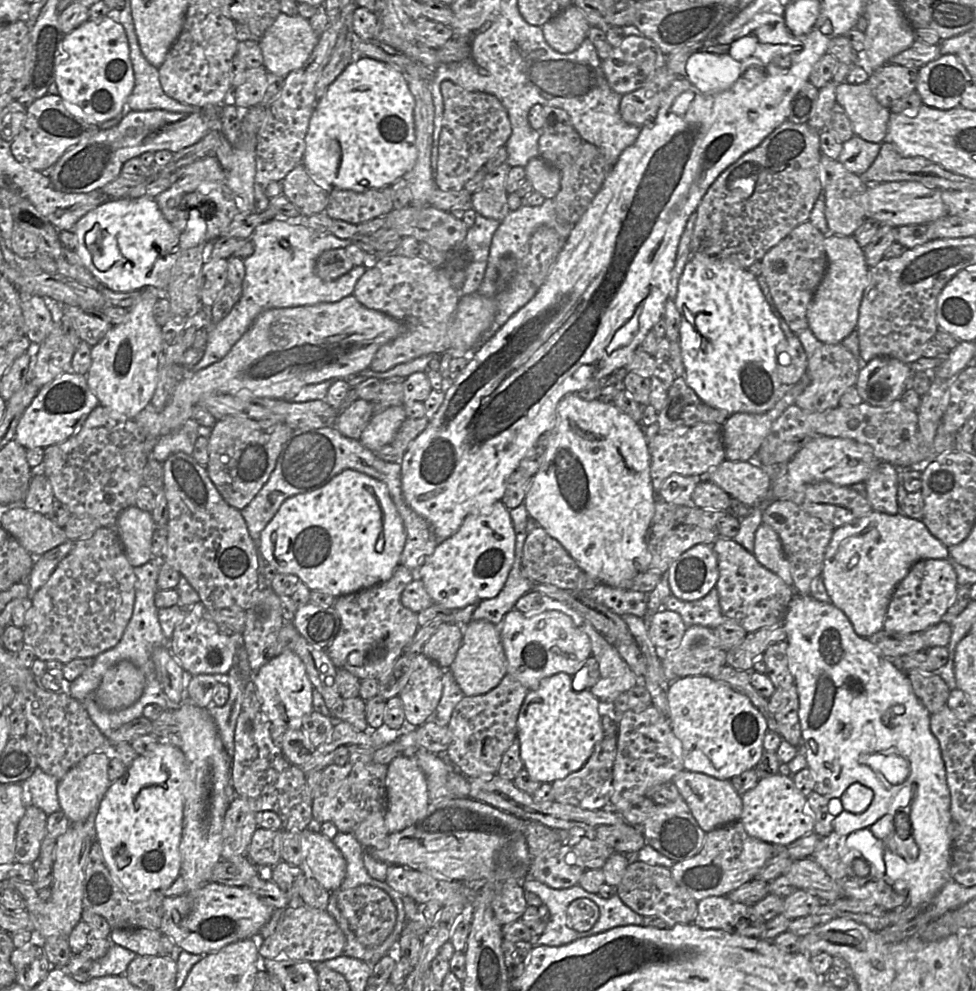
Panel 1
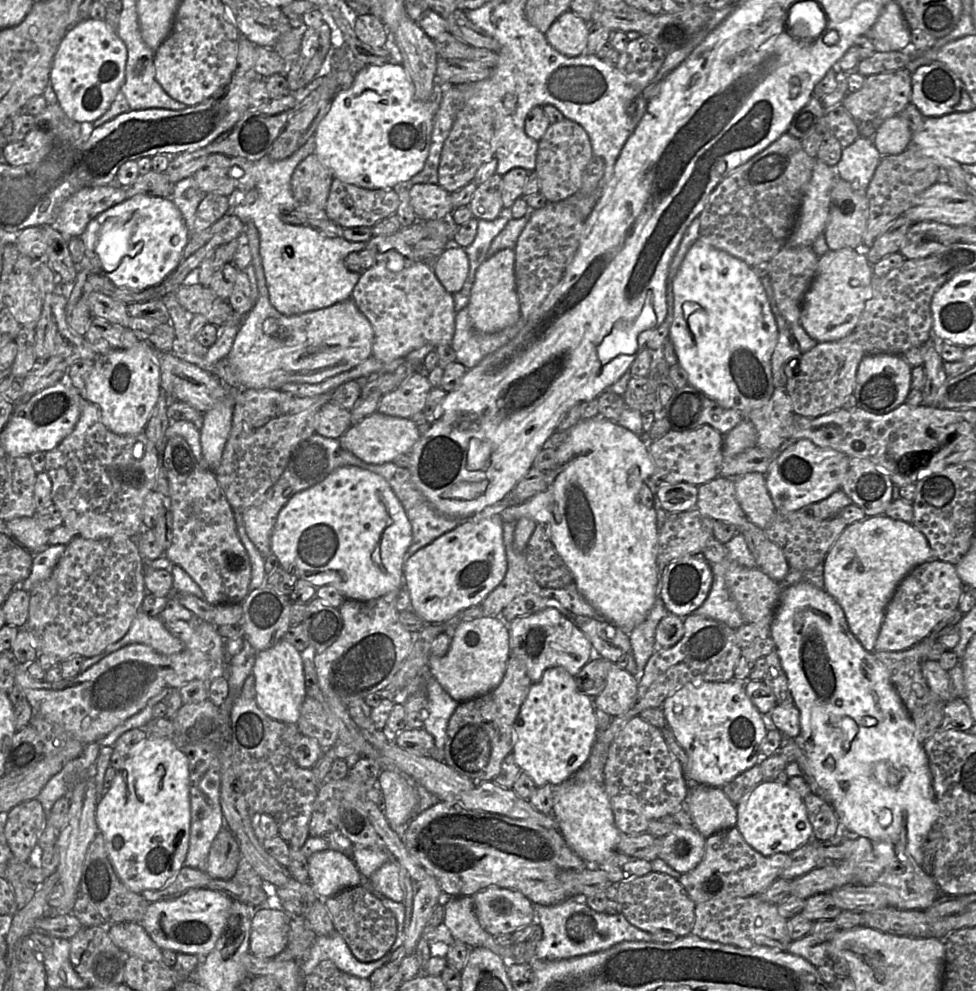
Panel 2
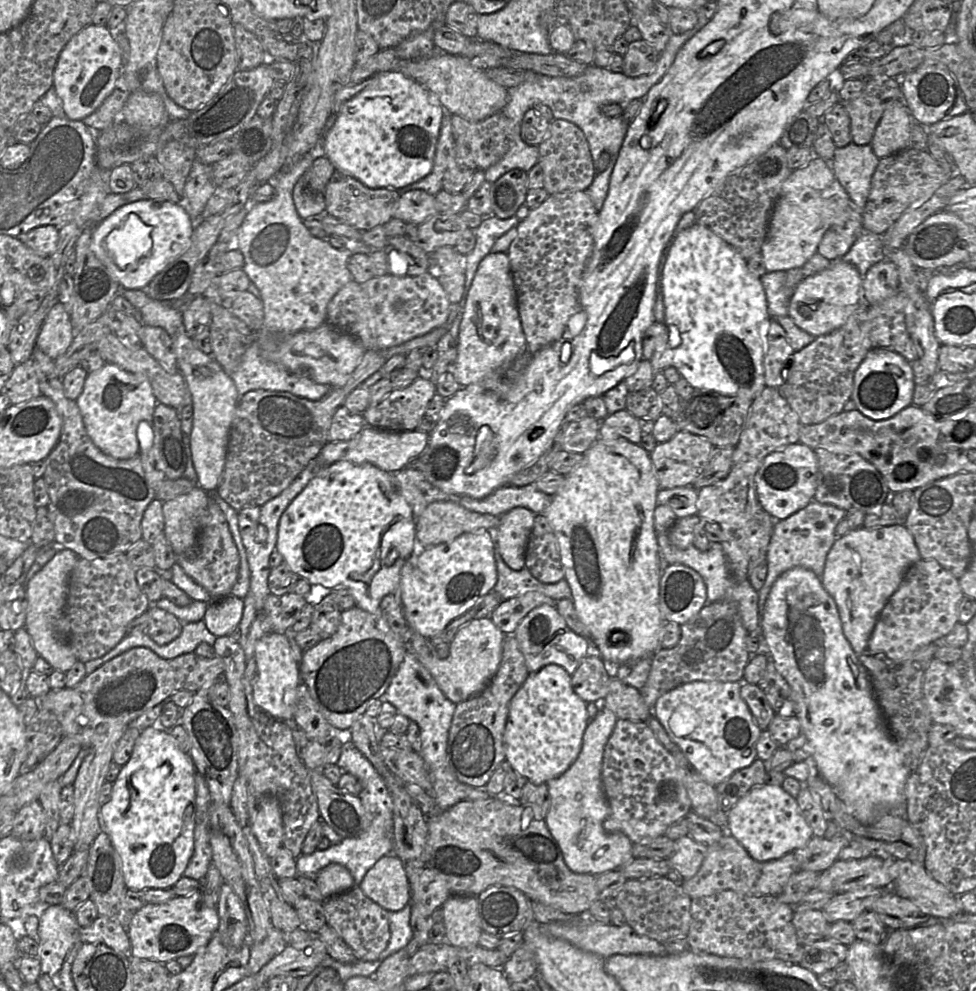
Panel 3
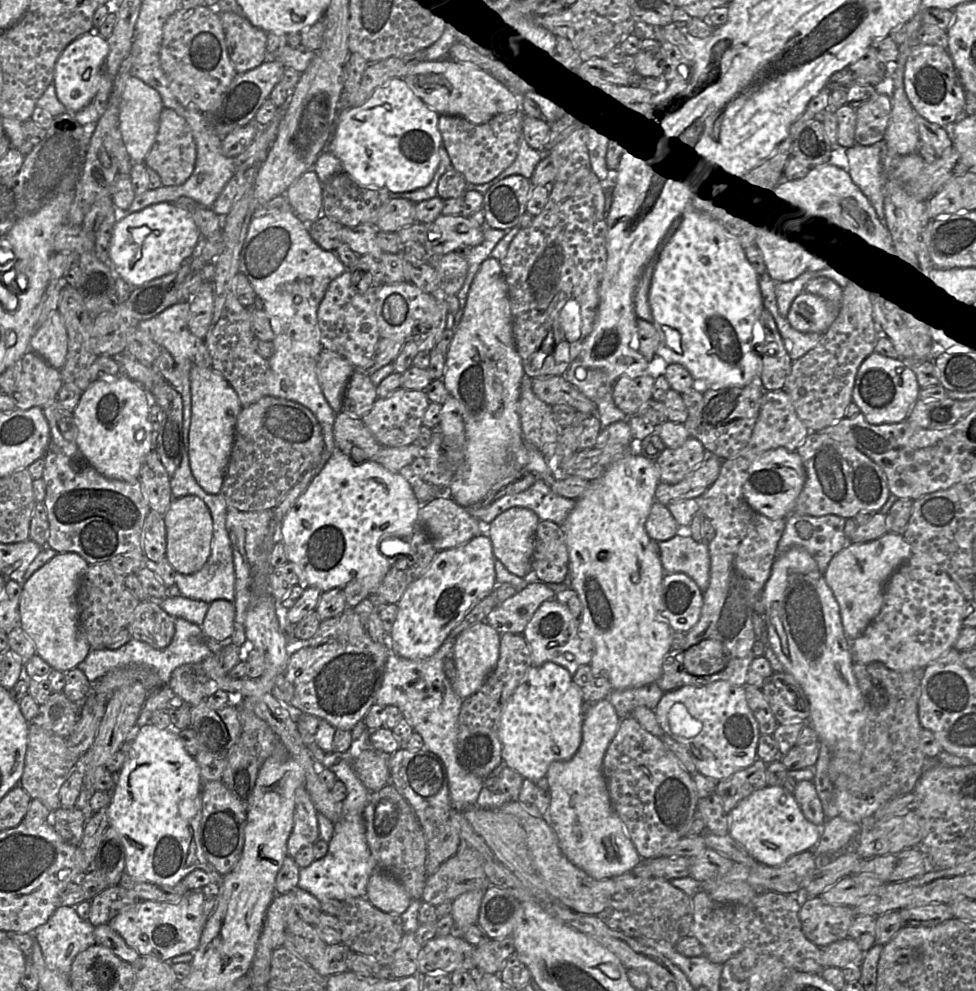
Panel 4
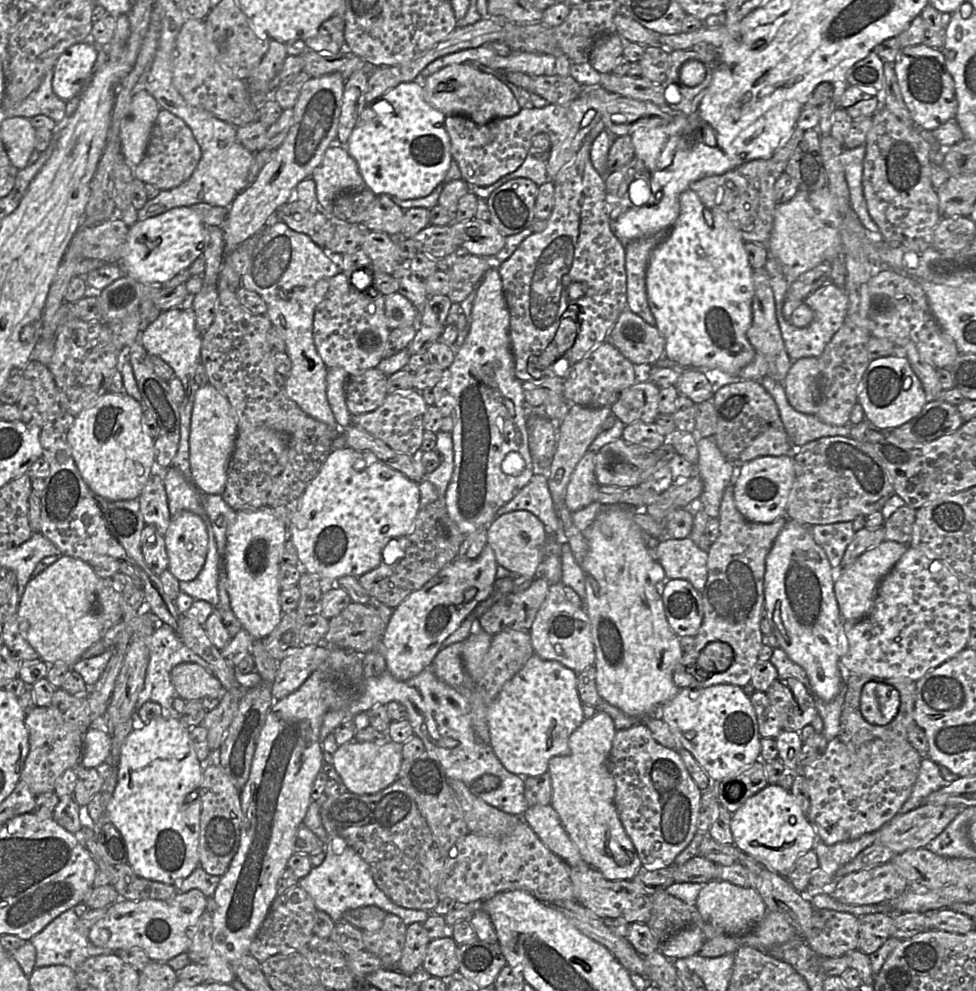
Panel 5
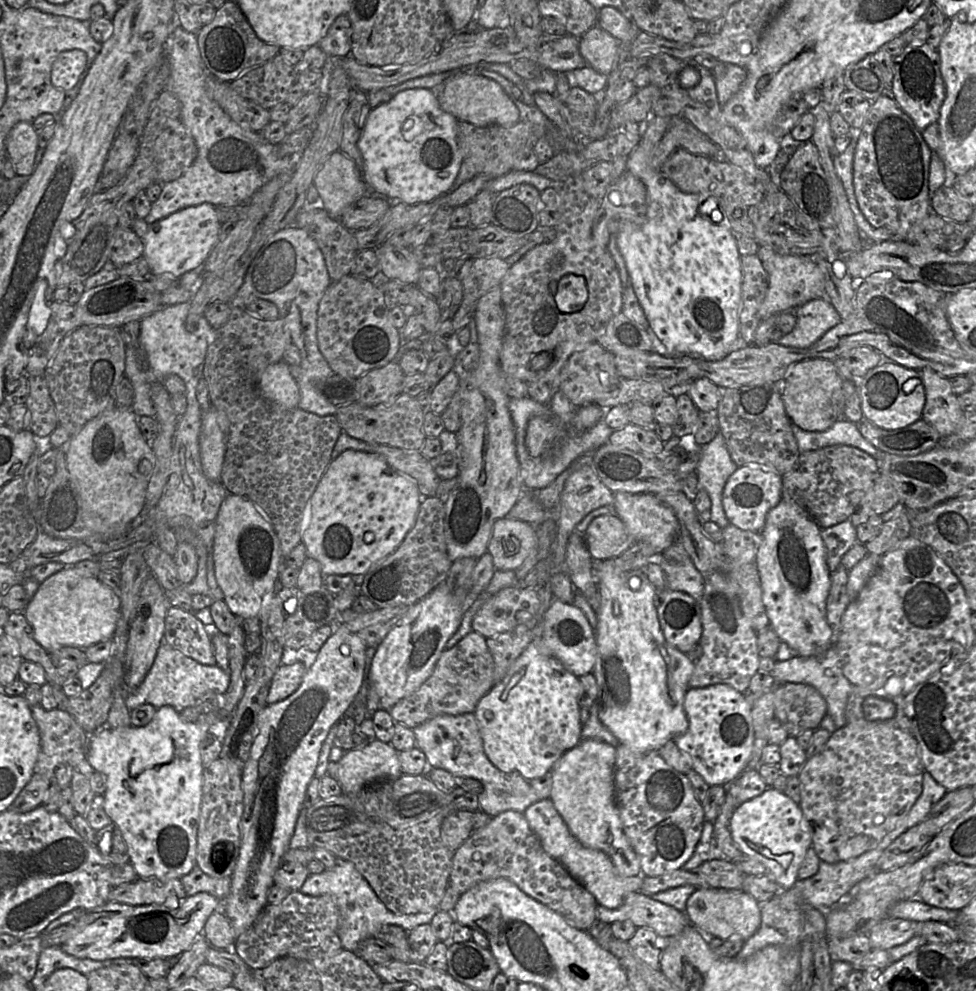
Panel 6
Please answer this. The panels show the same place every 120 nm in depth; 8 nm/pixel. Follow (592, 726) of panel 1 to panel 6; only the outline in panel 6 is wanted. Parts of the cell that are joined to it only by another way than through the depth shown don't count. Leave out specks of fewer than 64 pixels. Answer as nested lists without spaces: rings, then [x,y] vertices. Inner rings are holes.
[[[539,611],[532,633],[533,640],[529,646],[518,657],[505,678],[494,684],[480,699],[473,712],[487,758],[500,771],[518,773],[527,781],[550,773],[554,763],[581,741],[582,731],[579,705],[580,680],[545,648],[543,622],[540,621]]]

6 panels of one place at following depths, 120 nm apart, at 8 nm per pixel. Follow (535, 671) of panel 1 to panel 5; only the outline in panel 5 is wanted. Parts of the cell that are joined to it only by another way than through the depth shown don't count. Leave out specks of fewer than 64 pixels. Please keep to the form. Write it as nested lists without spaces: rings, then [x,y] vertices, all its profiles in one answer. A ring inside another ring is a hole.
[[[562,582],[552,584],[529,631],[534,653],[543,660],[551,660],[579,674],[595,663],[595,649],[590,620],[584,607],[571,604],[564,595]]]

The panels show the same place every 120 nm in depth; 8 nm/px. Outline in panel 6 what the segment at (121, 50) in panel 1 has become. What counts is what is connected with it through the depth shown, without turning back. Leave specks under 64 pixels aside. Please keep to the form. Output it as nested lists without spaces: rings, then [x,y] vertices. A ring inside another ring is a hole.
[[[79,49],[61,52],[55,59],[51,70],[52,84],[66,92],[78,83],[87,63],[87,55]]]

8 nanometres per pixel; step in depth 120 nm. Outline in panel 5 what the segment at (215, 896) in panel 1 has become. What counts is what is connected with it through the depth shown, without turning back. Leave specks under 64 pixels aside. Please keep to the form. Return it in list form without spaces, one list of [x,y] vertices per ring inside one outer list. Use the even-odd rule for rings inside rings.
[[[199,889],[179,892],[167,900],[119,899],[107,907],[104,917],[89,929],[87,937],[95,946],[112,950],[138,947],[151,961],[166,963],[178,954],[187,952],[194,928],[206,906],[207,897]]]

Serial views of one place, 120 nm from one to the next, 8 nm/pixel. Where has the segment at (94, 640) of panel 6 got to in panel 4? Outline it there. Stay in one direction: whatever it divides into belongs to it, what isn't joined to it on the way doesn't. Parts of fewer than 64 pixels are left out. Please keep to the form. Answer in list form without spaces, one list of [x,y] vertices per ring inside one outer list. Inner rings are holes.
[[[58,553],[26,581],[20,597],[20,628],[33,643],[36,655],[52,669],[68,672],[91,651],[79,625],[77,595],[89,564],[78,554]]]

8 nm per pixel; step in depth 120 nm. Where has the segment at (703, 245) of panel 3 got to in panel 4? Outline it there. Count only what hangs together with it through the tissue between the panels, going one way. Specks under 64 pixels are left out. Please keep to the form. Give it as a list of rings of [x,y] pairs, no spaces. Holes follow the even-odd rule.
[[[691,200],[682,213],[682,219],[676,232],[661,247],[656,259],[649,288],[649,304],[653,315],[653,325],[659,335],[659,344],[656,350],[656,356],[662,357],[666,364],[680,364],[684,366],[695,379],[701,381],[711,389],[720,389],[723,387],[743,387],[752,383],[757,377],[761,377],[762,361],[756,348],[764,341],[764,330],[761,322],[761,313],[764,309],[763,299],[759,288],[758,278],[754,268],[751,266],[745,255],[745,249],[740,245],[734,236],[728,233],[725,228],[717,222],[715,212],[703,212],[697,206],[697,202]],[[664,327],[673,328],[679,337],[681,352],[677,353],[668,348],[665,343]]]

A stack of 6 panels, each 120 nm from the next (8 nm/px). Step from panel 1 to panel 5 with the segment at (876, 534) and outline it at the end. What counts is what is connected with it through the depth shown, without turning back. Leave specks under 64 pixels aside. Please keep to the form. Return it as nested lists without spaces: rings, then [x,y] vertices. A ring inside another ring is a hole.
[[[883,540],[860,555],[850,566],[836,570],[834,592],[843,620],[855,623],[865,618],[871,611],[880,582],[899,561],[909,544]]]

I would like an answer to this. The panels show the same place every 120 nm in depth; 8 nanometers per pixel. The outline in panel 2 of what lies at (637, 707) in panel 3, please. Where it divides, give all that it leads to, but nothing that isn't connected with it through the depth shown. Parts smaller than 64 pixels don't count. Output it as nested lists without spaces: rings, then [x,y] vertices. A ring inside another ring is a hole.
[[[608,662],[605,688],[594,698],[596,708],[612,717],[624,714],[637,694],[639,678]]]

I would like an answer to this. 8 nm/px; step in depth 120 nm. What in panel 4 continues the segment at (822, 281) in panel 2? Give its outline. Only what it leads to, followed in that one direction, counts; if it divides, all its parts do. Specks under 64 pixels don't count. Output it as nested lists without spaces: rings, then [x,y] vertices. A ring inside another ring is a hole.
[[[803,291],[793,300],[786,318],[798,331],[824,333],[838,314],[839,306],[835,303]]]

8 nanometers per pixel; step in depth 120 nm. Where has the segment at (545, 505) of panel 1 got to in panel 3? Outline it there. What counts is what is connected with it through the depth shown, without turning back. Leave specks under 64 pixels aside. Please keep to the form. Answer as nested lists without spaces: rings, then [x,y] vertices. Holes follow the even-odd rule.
[[[624,438],[613,441],[598,440],[585,454],[584,459],[572,472],[565,476],[564,483],[559,491],[552,497],[552,502],[543,513],[549,521],[559,544],[562,565],[565,571],[564,579],[568,582],[572,601],[579,619],[589,632],[589,642],[594,645],[597,655],[606,665],[620,666],[634,663],[645,657],[653,657],[661,648],[661,630],[664,618],[660,610],[660,549],[657,534],[654,529],[654,510],[657,507],[657,493],[660,484],[657,479],[650,454],[638,444],[633,444]],[[435,501],[415,520],[416,540],[426,548],[477,530],[494,533],[499,521],[498,516],[473,512],[452,501]],[[612,633],[617,633],[620,638],[620,646],[612,646],[610,638]]]

